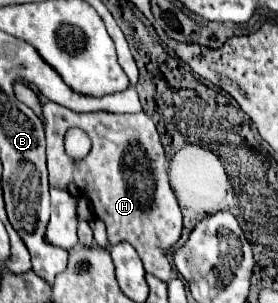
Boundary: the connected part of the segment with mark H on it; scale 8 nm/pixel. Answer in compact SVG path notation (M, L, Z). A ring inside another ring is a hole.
M51 101L42 105L42 112L47 134L49 182L63 186L75 182L81 194L93 202L95 216L105 222L109 244L127 240L135 246L145 270L167 282L173 272L167 254L181 236L181 210L169 186L165 150L155 122L145 112L79 114ZM69 128L81 128L93 142L89 156L81 162L69 160L63 150L63 138Z

